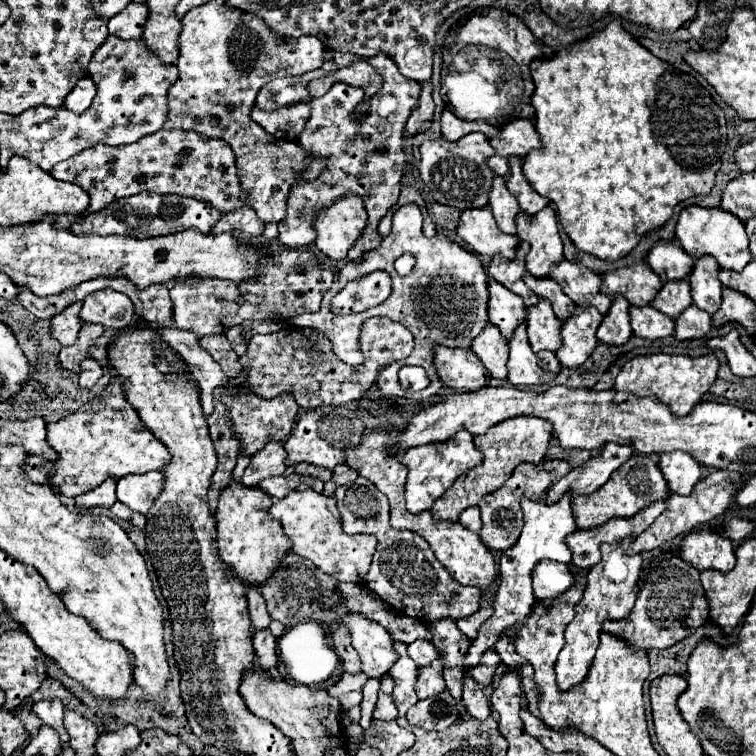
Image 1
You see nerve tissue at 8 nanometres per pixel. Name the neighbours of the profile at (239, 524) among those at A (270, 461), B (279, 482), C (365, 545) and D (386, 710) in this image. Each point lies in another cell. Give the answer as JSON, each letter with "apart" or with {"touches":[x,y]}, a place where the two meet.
{"A":{"touches":[246,486]},"B":{"touches":[265,492]},"C":{"touches":[280,525]},"D":"apart"}

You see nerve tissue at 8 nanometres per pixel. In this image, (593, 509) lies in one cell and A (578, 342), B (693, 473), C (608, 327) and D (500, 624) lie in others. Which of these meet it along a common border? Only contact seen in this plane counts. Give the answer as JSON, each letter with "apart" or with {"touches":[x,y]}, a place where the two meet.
{"A":"apart","B":{"touches":[664,477]},"C":"apart","D":{"touches":[572,513]}}

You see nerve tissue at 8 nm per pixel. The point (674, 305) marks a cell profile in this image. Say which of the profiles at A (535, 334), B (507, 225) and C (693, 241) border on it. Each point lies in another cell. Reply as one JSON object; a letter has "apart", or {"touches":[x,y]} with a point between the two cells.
{"A":"apart","B":"apart","C":"apart"}

